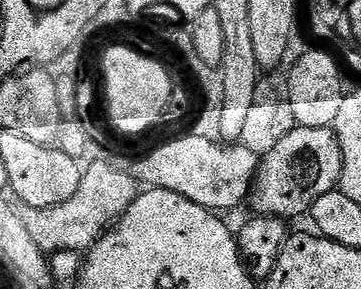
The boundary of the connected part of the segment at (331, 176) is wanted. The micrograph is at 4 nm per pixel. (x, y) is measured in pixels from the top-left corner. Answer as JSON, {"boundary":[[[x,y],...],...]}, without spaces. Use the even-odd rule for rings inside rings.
{"boundary":[[[298,127],[289,135],[274,140],[270,145],[269,154],[260,158],[257,178],[253,180],[251,206],[253,205],[254,214],[282,219],[301,217],[304,213],[306,216],[320,197],[338,188],[342,173],[342,153],[336,133],[331,127]]]}

